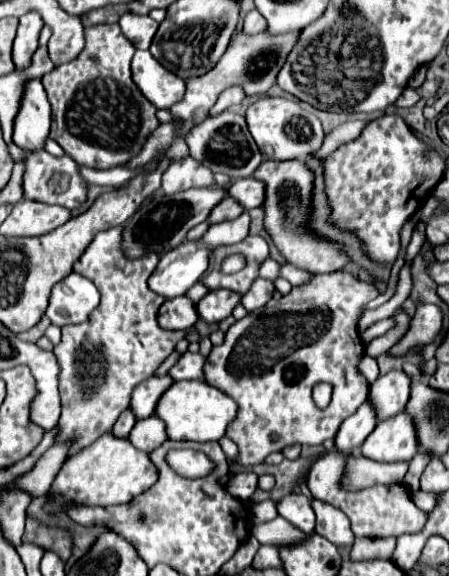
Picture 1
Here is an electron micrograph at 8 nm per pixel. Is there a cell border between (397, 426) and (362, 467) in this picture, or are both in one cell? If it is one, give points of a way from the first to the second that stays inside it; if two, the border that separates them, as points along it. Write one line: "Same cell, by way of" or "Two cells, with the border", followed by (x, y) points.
Two cells, with the border (358, 453), (360, 455), (366, 456), (367, 458), (370, 458), (371, 460), (376, 460), (377, 462), (393, 463), (408, 461)

